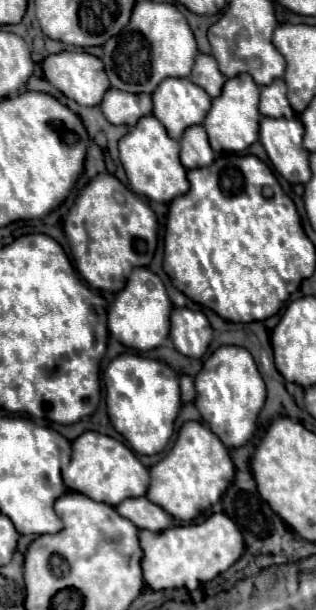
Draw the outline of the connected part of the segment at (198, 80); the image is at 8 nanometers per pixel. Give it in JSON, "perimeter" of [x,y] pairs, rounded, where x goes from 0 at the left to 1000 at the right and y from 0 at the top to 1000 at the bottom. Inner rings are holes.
{"perimeter":[[[636,87],[617,93],[611,120],[598,123],[598,130],[617,139],[636,139],[636,146],[649,146],[668,159],[687,159],[687,152],[699,152],[699,139],[712,136],[712,126],[687,113],[680,93],[674,90],[636,90]]]}

